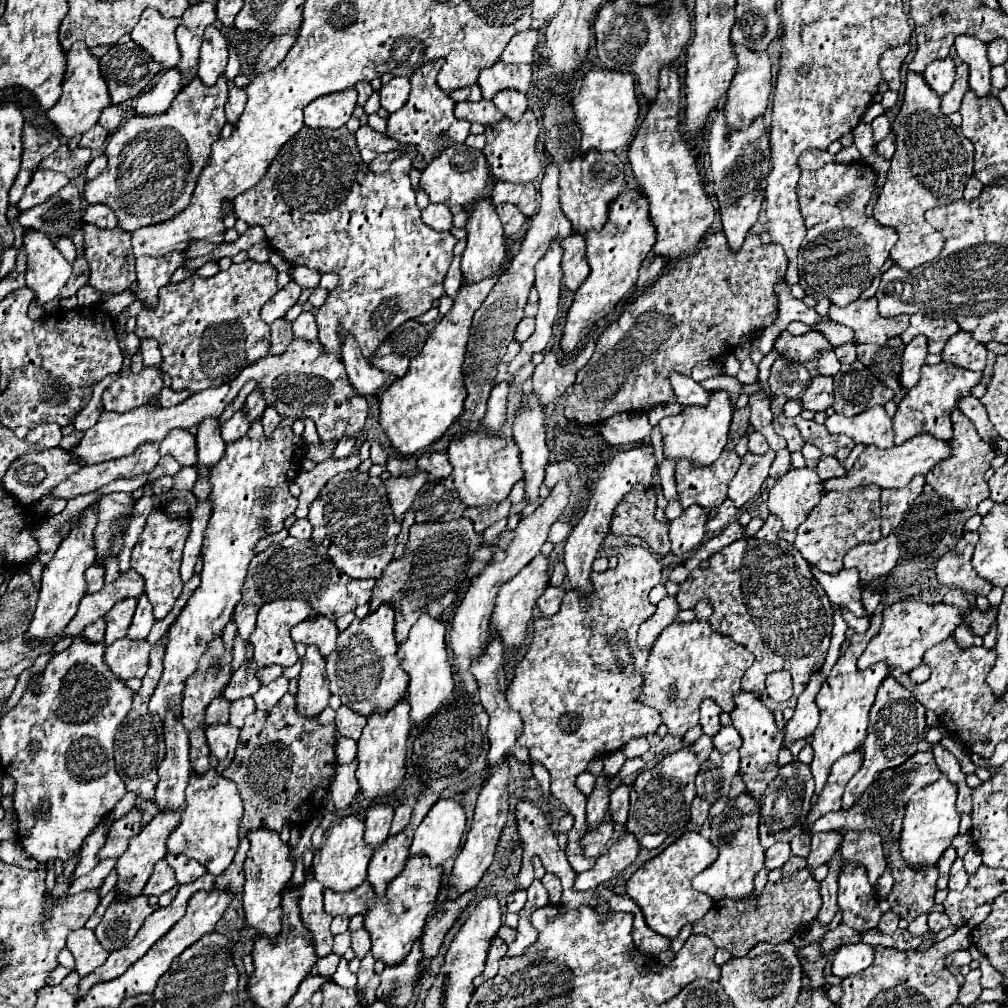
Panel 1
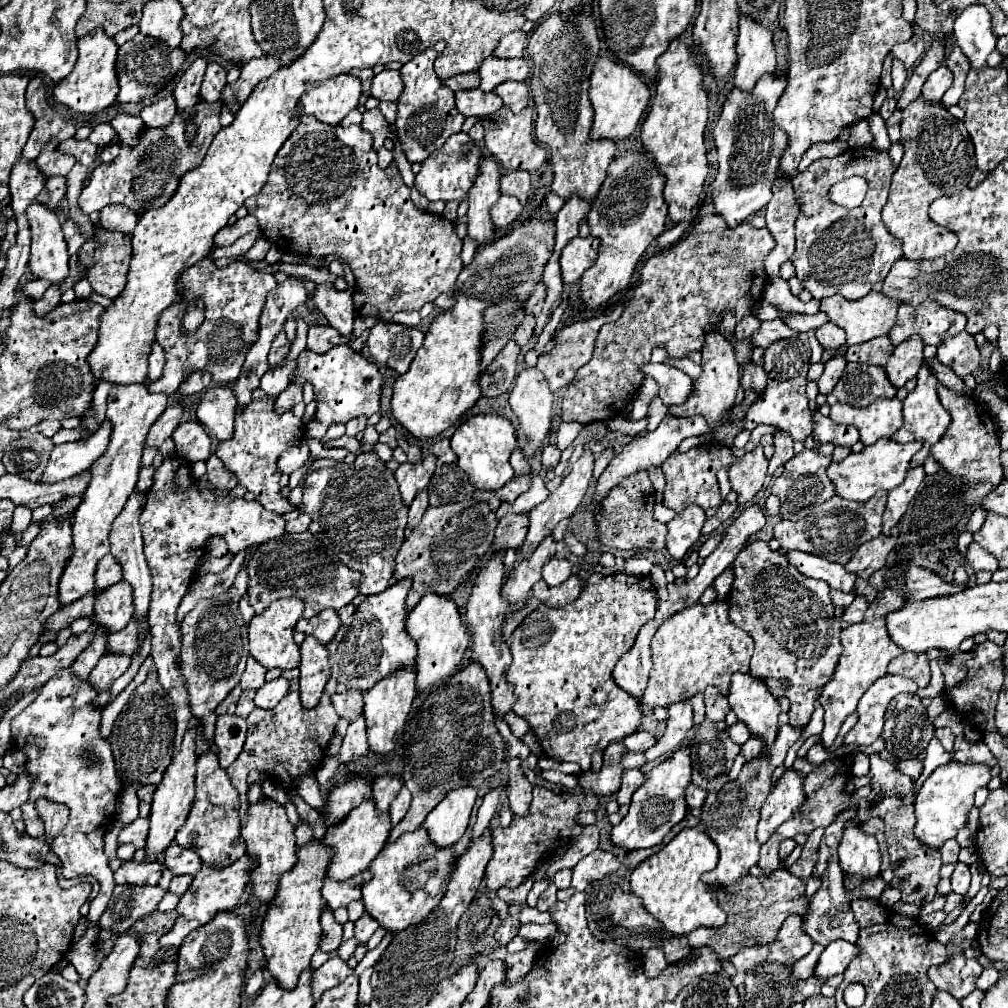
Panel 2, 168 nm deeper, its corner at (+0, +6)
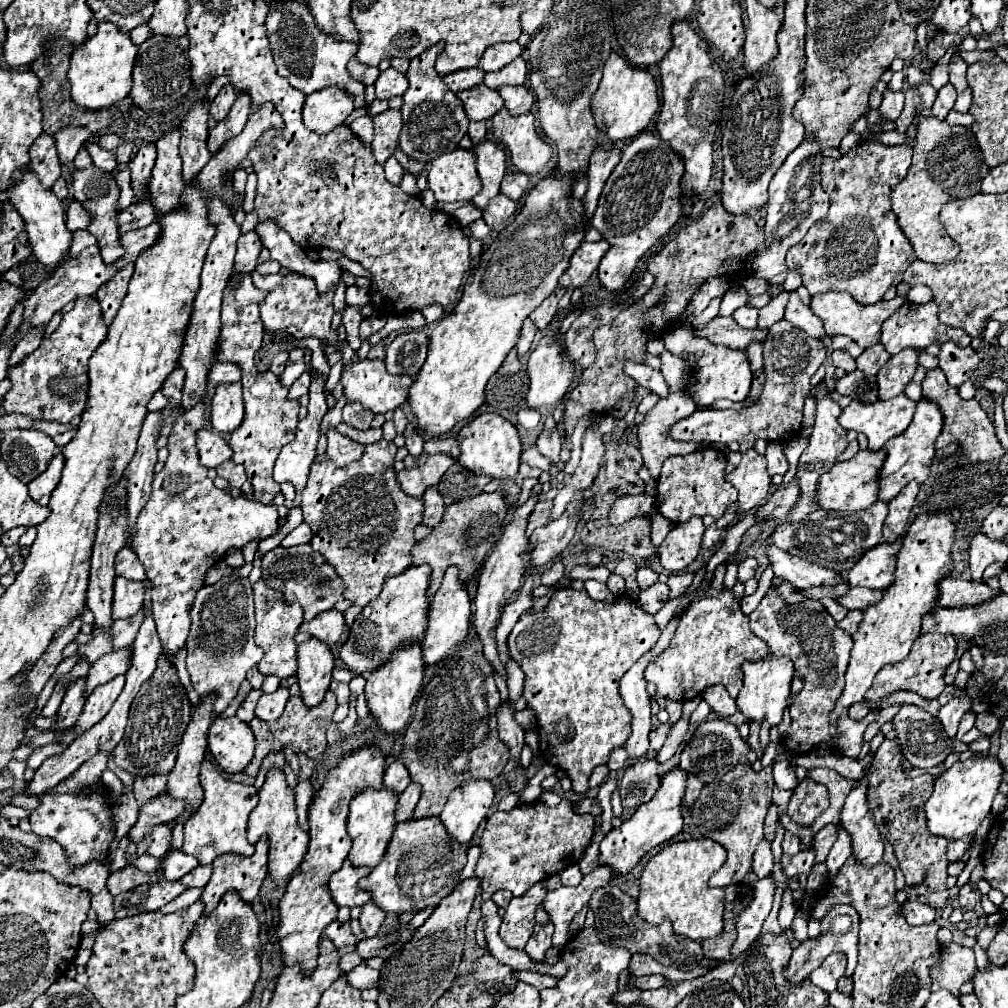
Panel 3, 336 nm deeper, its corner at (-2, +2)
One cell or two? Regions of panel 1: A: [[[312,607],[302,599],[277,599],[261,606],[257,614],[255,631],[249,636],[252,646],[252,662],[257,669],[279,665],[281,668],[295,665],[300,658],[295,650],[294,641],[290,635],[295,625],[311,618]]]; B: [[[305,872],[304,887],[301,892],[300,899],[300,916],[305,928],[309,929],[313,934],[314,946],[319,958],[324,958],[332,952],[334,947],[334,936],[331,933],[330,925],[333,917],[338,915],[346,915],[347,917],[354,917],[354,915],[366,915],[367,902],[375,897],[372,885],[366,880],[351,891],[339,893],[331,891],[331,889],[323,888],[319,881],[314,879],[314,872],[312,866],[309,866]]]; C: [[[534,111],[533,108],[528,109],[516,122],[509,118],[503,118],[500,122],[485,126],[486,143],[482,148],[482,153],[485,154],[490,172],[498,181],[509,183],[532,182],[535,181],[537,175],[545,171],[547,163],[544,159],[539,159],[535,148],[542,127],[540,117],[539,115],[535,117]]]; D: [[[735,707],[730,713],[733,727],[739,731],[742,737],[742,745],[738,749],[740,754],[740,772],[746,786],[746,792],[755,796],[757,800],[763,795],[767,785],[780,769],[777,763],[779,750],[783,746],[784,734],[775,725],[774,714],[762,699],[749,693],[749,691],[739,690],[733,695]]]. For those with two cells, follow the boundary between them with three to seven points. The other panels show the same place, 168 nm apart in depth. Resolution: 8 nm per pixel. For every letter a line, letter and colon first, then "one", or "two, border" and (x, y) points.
A: one
B: two, border (324, 888), (323, 908), (332, 917)
C: one
D: one

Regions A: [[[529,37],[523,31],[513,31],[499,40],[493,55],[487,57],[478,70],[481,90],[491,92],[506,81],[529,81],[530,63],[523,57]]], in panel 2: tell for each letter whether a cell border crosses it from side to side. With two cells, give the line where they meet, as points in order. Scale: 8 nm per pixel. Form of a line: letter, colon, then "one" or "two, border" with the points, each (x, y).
A: two, border (493, 55), (499, 57), (522, 57)

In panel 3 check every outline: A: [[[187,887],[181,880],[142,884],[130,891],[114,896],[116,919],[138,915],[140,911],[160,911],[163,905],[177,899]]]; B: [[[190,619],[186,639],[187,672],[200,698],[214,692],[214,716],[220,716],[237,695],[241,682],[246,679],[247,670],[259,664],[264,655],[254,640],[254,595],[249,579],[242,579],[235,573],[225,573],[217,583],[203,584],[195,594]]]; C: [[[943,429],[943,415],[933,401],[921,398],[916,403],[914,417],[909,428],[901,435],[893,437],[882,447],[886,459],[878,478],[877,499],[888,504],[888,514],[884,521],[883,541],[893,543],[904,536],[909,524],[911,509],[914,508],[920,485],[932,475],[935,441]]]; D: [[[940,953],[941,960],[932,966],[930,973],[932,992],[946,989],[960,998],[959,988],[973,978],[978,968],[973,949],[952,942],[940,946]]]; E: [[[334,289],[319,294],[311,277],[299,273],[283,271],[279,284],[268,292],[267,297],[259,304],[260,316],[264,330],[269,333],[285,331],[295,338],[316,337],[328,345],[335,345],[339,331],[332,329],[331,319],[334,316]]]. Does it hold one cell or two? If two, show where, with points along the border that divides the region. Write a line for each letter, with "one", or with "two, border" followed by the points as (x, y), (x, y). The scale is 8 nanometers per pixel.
A: one
B: one
C: two, border (919, 485), (914, 480), (910, 481), (888, 504)
D: one
E: one

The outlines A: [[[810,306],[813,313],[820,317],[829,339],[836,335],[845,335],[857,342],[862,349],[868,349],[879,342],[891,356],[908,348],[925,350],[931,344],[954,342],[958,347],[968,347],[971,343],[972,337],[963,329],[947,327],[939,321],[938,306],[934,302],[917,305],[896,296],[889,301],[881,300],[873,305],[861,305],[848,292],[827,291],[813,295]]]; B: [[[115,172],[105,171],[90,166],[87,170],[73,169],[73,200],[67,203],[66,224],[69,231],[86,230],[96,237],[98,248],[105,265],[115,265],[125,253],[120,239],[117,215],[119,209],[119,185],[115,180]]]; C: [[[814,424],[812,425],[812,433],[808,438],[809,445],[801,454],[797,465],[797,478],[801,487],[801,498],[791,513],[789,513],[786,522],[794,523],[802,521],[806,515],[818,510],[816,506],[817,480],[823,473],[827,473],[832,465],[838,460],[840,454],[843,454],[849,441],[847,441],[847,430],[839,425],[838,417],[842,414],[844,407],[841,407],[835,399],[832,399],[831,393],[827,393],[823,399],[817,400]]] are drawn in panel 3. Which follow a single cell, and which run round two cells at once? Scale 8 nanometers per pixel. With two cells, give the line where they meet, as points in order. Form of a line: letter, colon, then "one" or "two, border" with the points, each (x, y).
A: two, border (904, 300), (881, 325), (879, 341)
B: two, border (73, 199), (78, 200), (91, 217), (88, 227), (85, 229)
C: one

